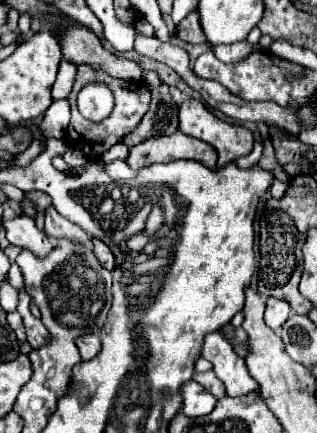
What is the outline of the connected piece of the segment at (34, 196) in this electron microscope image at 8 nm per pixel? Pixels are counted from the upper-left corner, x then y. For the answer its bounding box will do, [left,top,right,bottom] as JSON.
[28,193,52,229]

